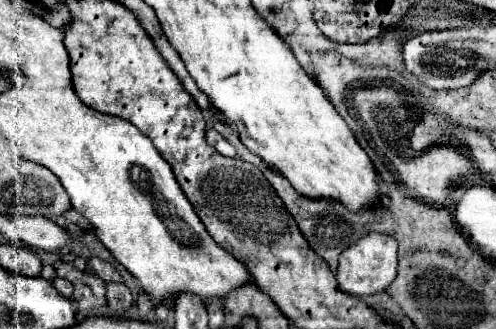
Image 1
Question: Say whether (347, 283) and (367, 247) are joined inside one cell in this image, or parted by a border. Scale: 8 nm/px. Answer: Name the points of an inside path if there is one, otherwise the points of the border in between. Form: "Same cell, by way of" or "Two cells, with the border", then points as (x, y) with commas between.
Same cell, by way of (353, 275), (365, 261)

